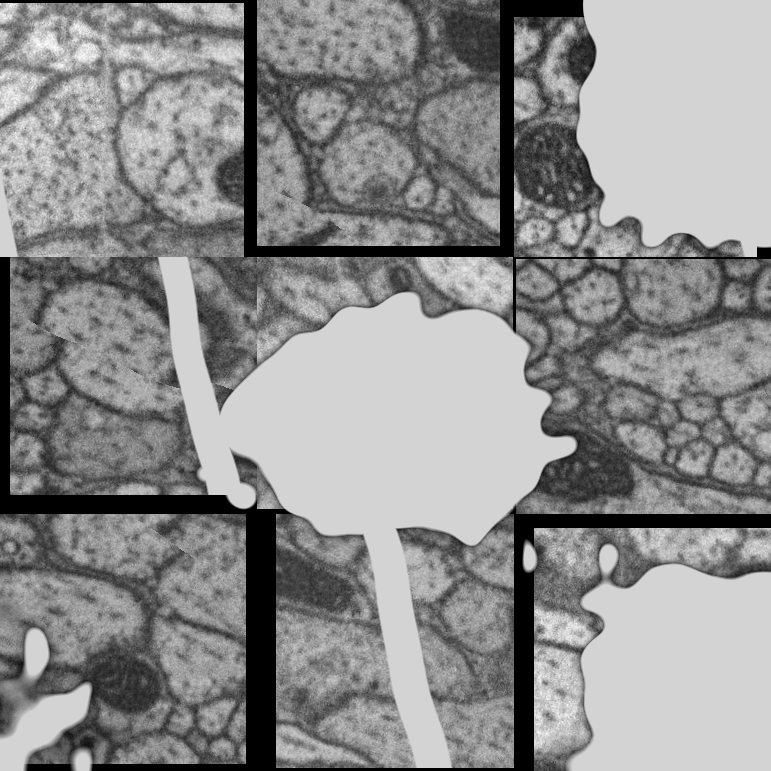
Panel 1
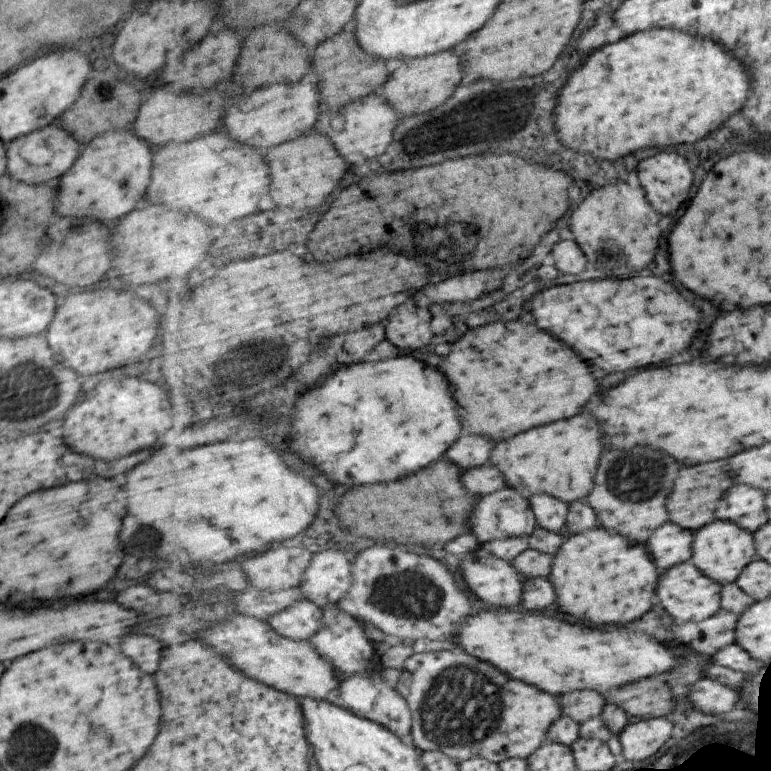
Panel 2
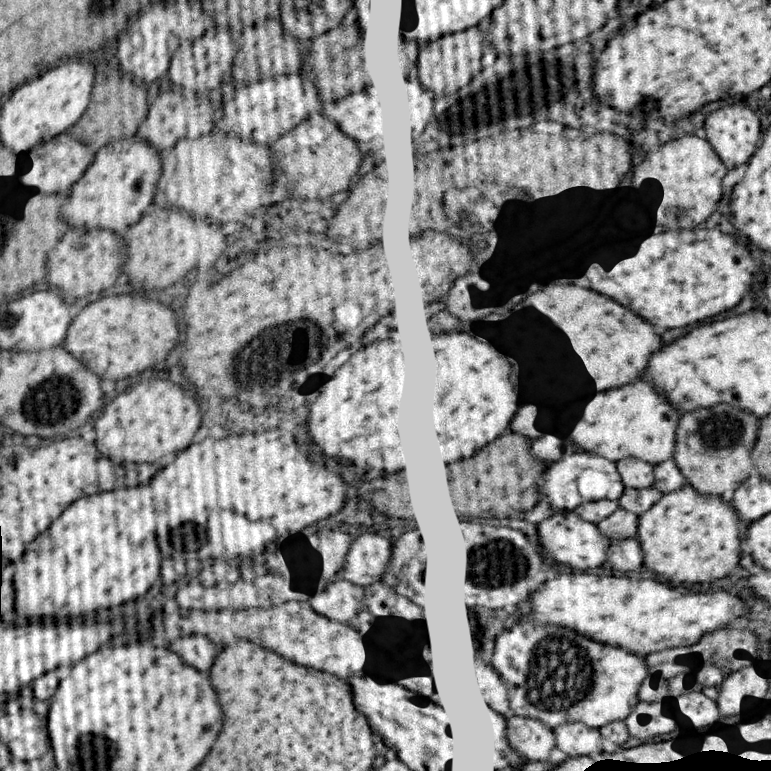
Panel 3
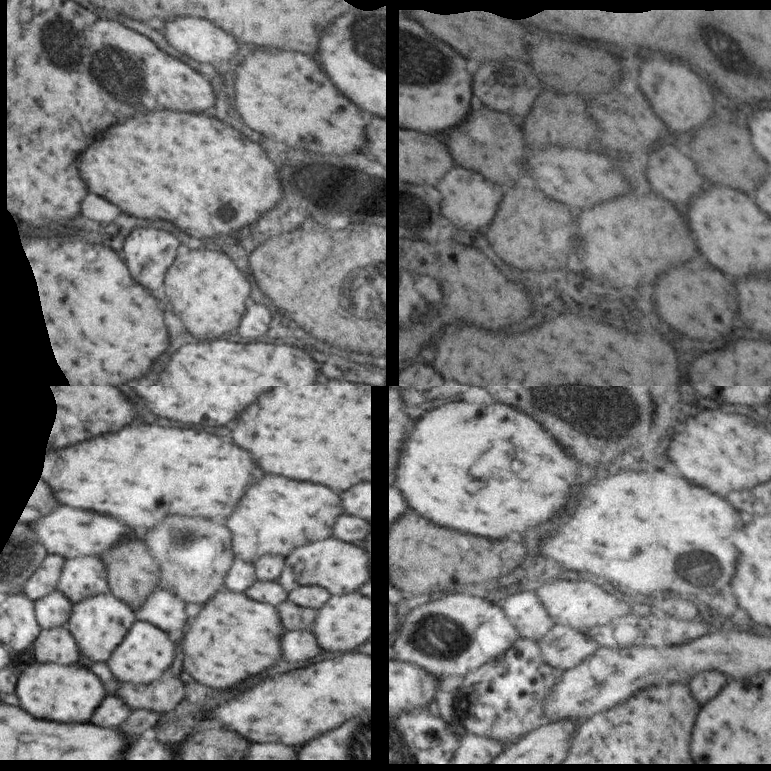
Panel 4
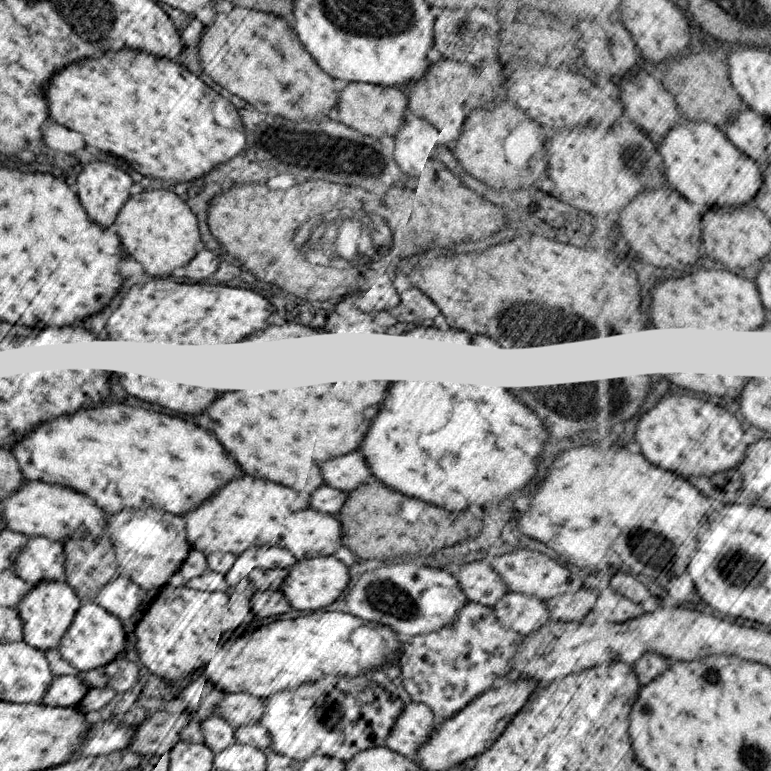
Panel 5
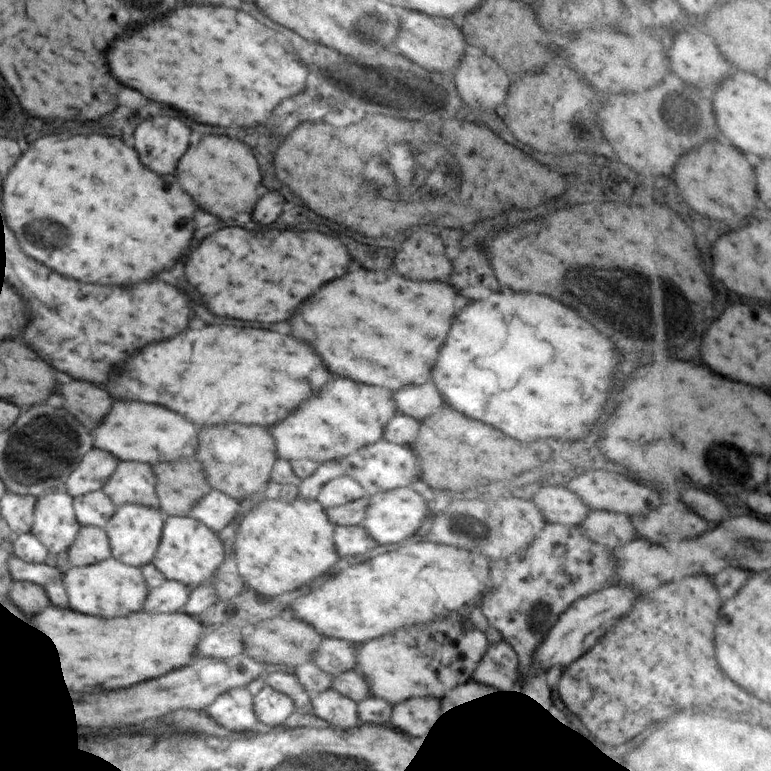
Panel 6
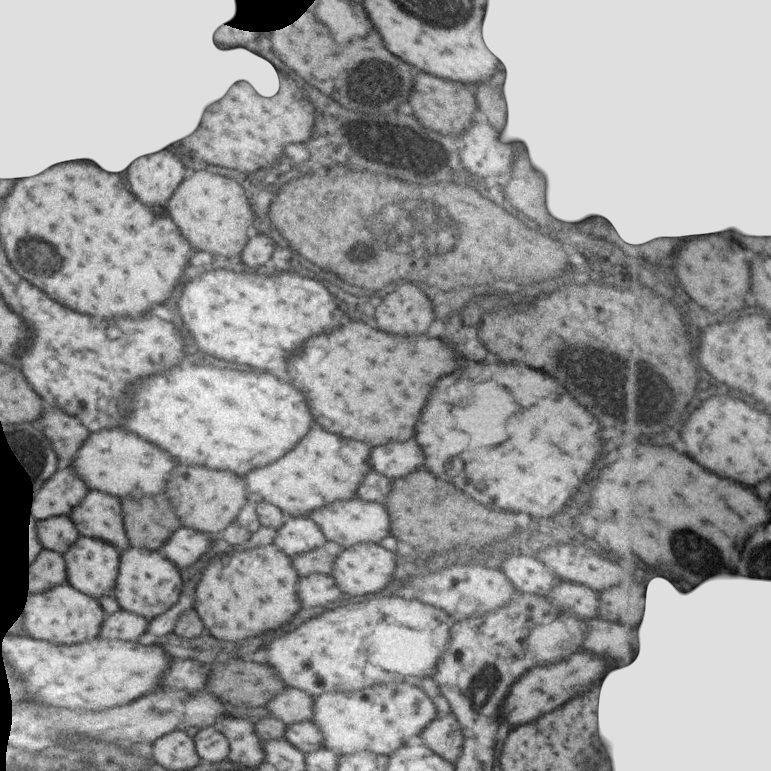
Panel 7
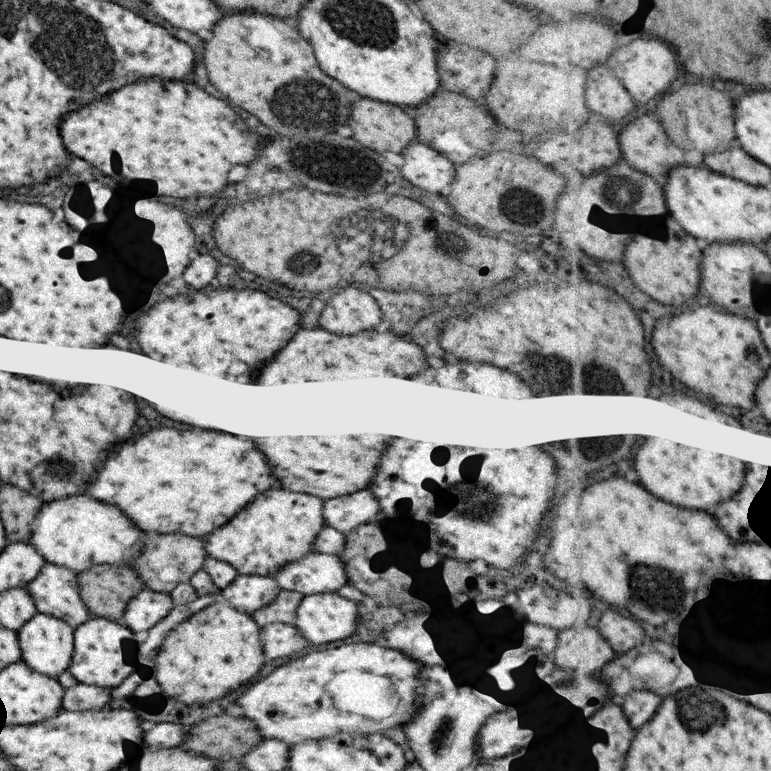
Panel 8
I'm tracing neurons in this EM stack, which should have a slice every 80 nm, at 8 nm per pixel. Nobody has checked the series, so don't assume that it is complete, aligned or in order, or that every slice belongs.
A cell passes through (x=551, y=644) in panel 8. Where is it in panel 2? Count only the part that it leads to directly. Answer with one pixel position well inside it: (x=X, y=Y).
(x=299, y=622)

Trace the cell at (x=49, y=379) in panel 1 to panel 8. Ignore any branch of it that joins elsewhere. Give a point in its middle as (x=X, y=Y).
(x=345, y=515)

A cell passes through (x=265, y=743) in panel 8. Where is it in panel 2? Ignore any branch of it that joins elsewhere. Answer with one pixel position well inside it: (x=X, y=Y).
(x=580, y=705)

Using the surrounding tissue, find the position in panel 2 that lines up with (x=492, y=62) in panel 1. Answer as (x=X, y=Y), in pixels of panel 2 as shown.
(x=497, y=128)

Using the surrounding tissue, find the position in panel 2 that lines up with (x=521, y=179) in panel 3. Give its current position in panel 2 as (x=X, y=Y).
(x=469, y=212)

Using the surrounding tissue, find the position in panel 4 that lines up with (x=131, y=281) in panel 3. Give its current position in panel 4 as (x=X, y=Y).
(x=717, y=322)

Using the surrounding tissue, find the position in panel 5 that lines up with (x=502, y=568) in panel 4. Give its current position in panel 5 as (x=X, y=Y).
(x=450, y=533)

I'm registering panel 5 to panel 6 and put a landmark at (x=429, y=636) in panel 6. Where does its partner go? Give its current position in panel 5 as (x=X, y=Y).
(x=350, y=699)

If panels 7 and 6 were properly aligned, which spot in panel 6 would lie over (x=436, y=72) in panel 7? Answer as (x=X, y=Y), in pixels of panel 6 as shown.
(x=432, y=13)

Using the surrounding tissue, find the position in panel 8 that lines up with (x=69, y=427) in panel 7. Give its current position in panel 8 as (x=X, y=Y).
(x=12, y=495)

